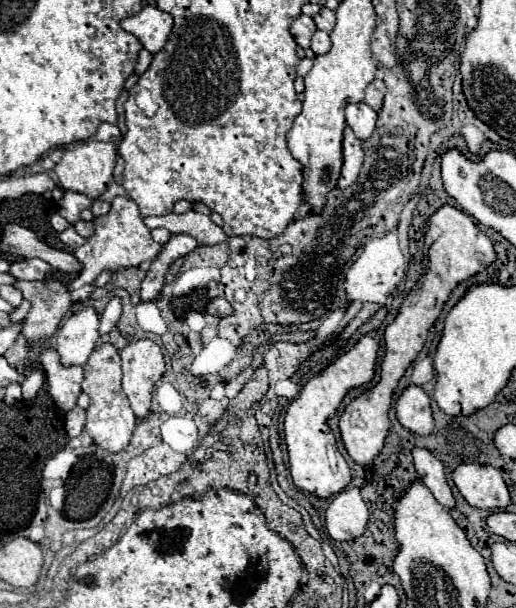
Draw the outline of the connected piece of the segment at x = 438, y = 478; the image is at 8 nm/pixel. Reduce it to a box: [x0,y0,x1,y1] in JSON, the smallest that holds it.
[412,447,454,509]

